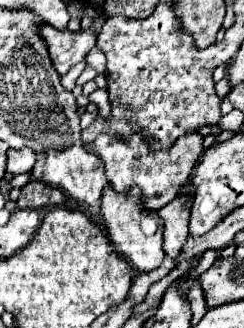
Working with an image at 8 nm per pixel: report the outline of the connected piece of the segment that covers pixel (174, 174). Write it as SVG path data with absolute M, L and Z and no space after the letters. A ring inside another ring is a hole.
M188 132L180 136L170 148L154 152L148 146L150 142L146 142L146 138L138 134L132 134L130 138L100 134L94 142L84 146L88 152L102 158L106 176L118 194L128 194L132 186L138 186L142 192L142 206L146 210L158 210L164 206L164 202L170 202L184 190L184 184L188 182L190 172L202 154L202 140L204 138L198 132Z

